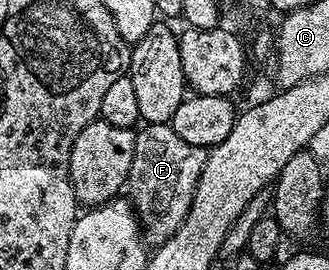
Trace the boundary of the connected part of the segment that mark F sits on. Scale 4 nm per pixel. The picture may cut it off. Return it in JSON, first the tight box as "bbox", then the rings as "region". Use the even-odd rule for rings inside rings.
{"bbox":[128,123,207,244],"region":[[[147,123],[137,132],[128,180],[128,198],[134,204],[147,244],[162,243],[172,237],[176,229],[180,229],[184,217],[188,217],[207,154],[207,148],[193,147],[188,145],[188,141],[180,141],[169,123]]]}

